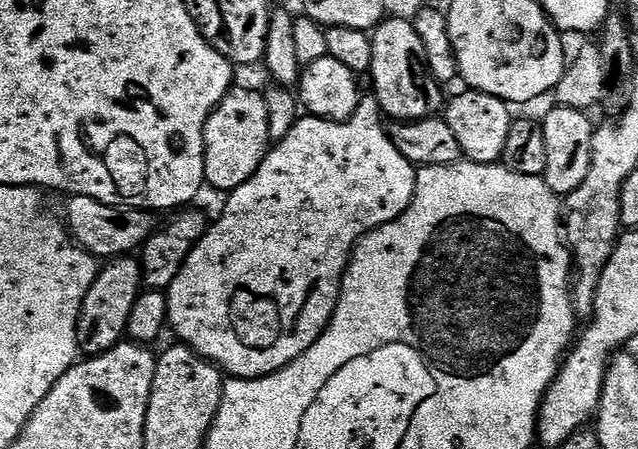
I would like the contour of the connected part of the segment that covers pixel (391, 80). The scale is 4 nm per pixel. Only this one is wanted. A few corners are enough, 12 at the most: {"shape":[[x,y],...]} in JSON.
{"shape":[[414,21],[370,39],[373,96],[395,122],[436,117],[444,87]]}

